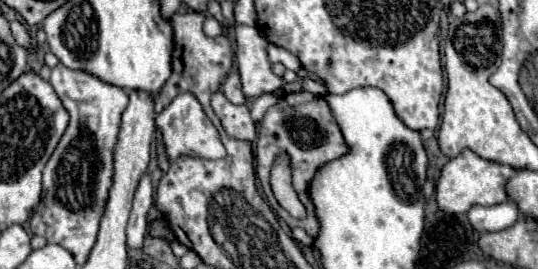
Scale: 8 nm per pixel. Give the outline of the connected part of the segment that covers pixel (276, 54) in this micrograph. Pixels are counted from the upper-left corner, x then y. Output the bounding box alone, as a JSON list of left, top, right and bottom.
[268,45,302,71]

